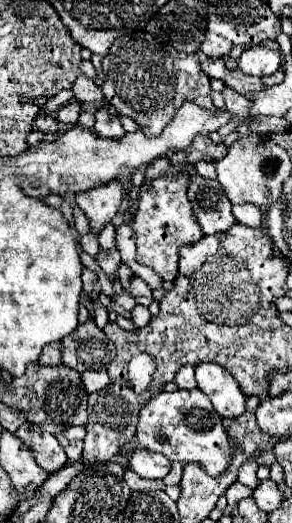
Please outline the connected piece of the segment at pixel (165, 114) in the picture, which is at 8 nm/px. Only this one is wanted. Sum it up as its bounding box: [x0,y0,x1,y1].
[101,36,215,136]

